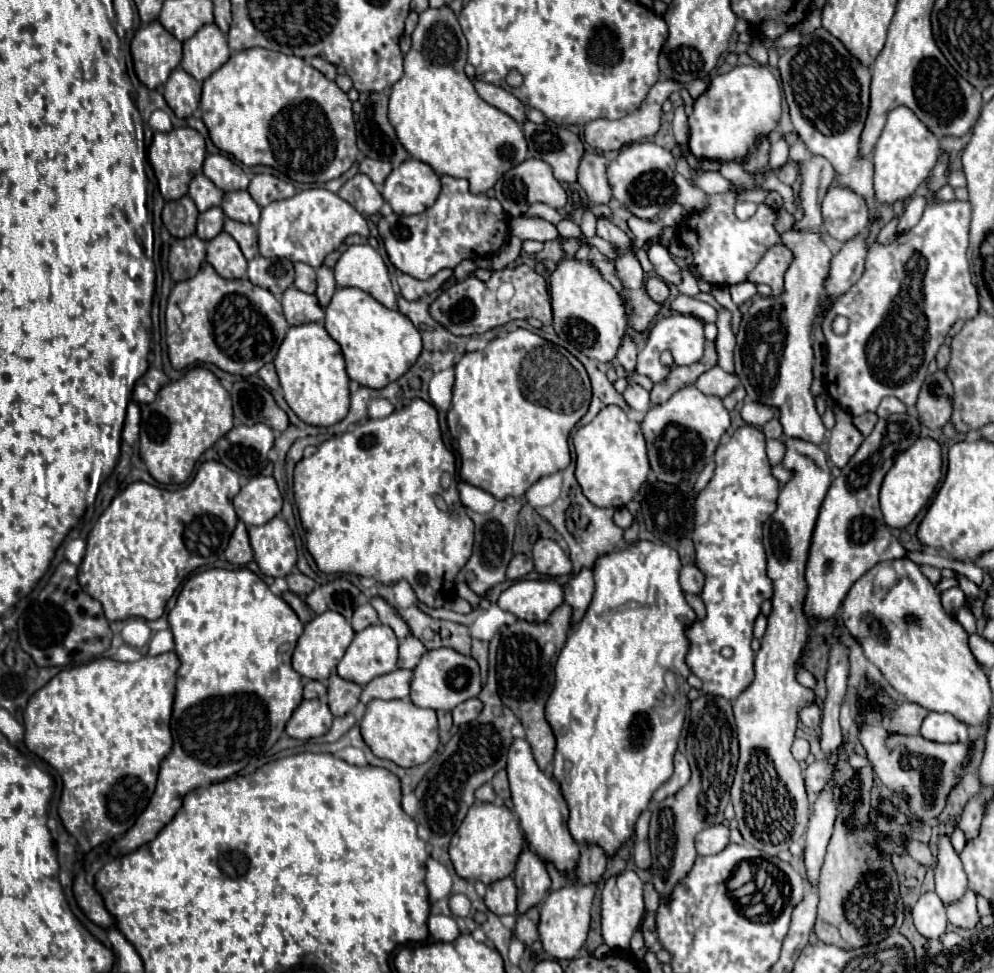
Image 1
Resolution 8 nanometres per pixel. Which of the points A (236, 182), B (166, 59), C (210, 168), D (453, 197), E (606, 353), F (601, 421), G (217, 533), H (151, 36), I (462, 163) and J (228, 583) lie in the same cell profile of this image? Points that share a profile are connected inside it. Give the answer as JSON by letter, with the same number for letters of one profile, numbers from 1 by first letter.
{"A":1,"B":2,"C":1,"D":3,"E":4,"F":5,"G":6,"H":2,"I":7,"J":8}

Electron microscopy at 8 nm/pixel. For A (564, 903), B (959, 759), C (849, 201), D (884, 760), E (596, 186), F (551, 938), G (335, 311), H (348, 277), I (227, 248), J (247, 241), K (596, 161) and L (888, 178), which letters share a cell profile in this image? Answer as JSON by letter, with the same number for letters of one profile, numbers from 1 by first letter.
{"A":1,"B":2,"C":3,"D":2,"E":4,"F":1,"G":5,"H":6,"I":7,"J":8,"K":4,"L":9}

